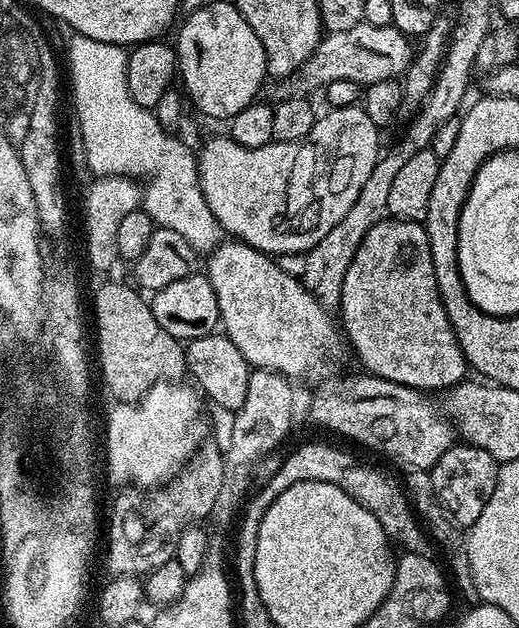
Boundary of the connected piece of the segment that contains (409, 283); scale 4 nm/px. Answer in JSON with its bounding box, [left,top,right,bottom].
[337,219,468,391]

